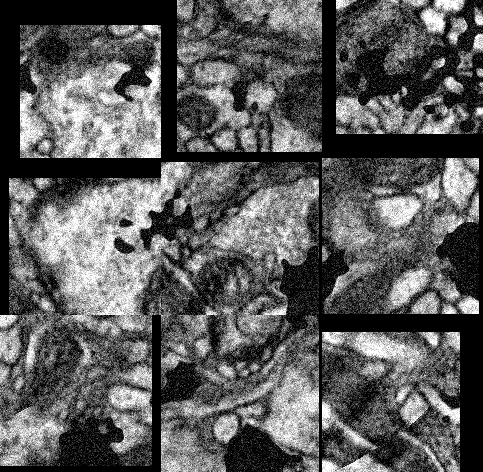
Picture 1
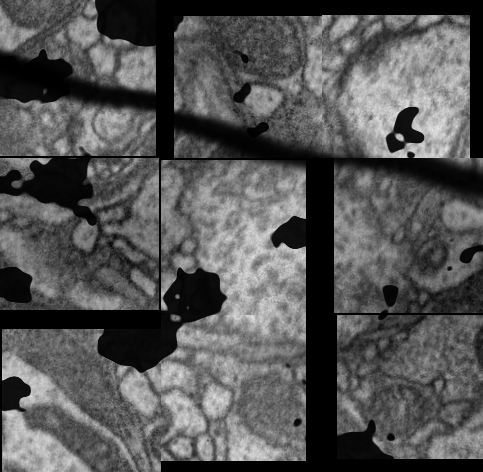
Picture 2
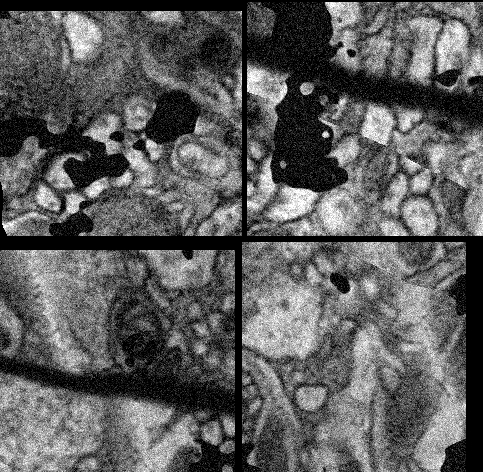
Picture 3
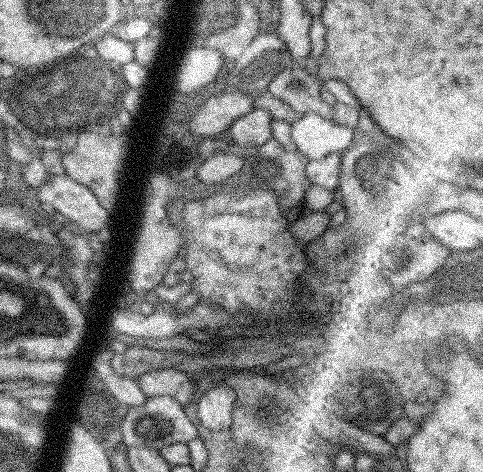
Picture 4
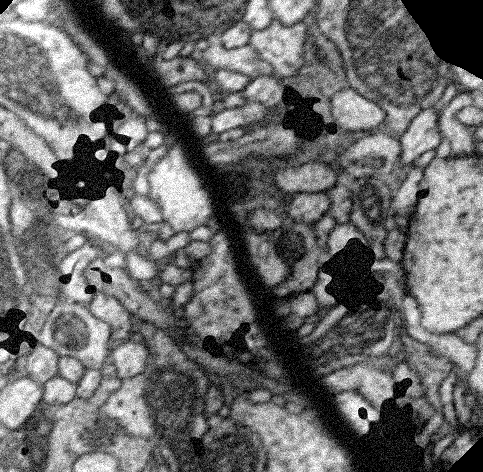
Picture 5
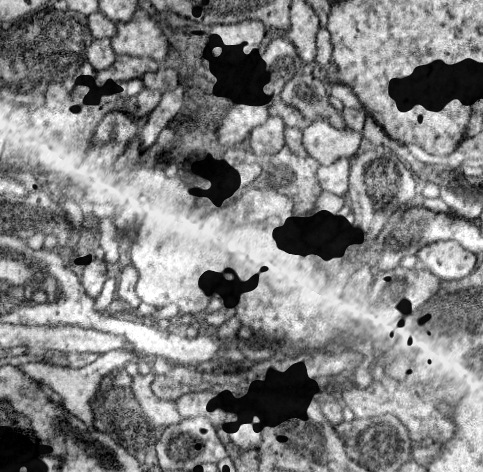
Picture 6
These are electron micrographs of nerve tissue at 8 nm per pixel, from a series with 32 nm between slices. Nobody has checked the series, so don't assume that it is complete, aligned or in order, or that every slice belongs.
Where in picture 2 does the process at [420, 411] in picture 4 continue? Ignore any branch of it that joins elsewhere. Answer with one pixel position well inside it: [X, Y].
[454, 414]

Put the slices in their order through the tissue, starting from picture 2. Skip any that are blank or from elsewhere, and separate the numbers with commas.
2, 1, 3, 5, 6, 4

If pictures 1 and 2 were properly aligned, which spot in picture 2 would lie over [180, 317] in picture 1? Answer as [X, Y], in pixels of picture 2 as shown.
[38, 118]

